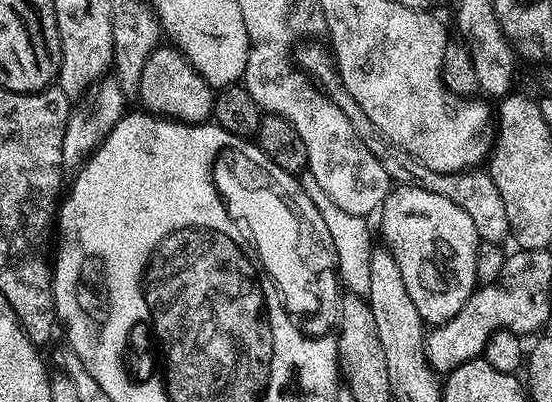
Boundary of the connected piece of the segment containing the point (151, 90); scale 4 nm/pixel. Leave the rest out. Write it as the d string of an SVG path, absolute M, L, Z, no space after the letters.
M160 46L153 54L149 54L149 62L145 62L145 70L141 70L141 86L137 97L140 104L150 115L164 120L175 120L178 124L206 124L212 119L211 111L215 105L216 89L193 70L193 66L180 54L174 46Z

